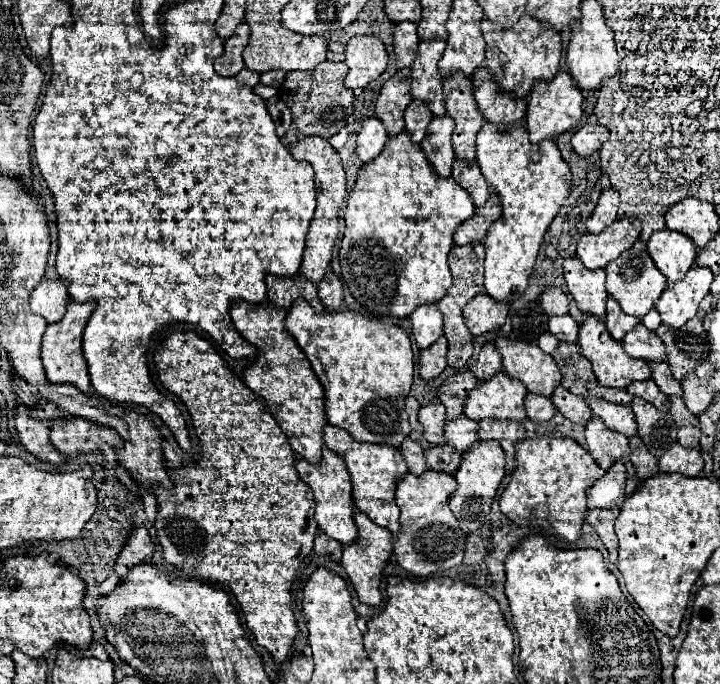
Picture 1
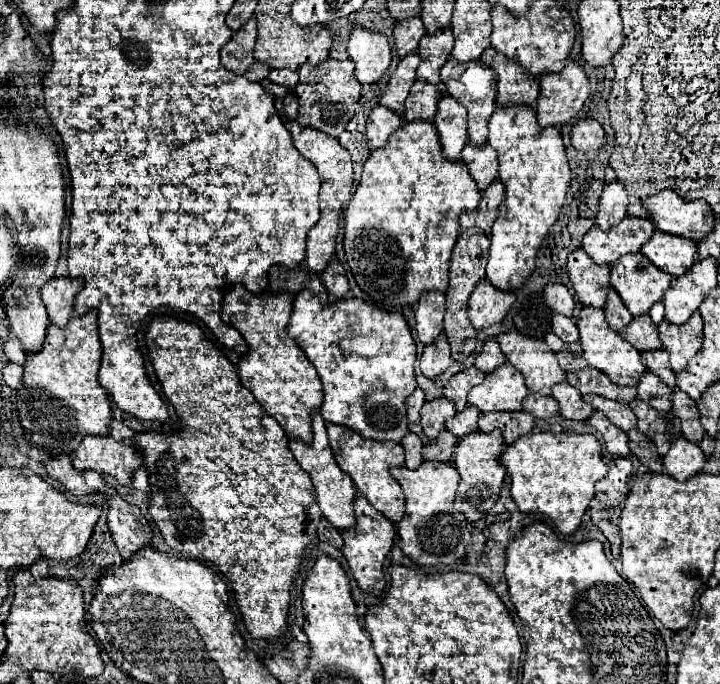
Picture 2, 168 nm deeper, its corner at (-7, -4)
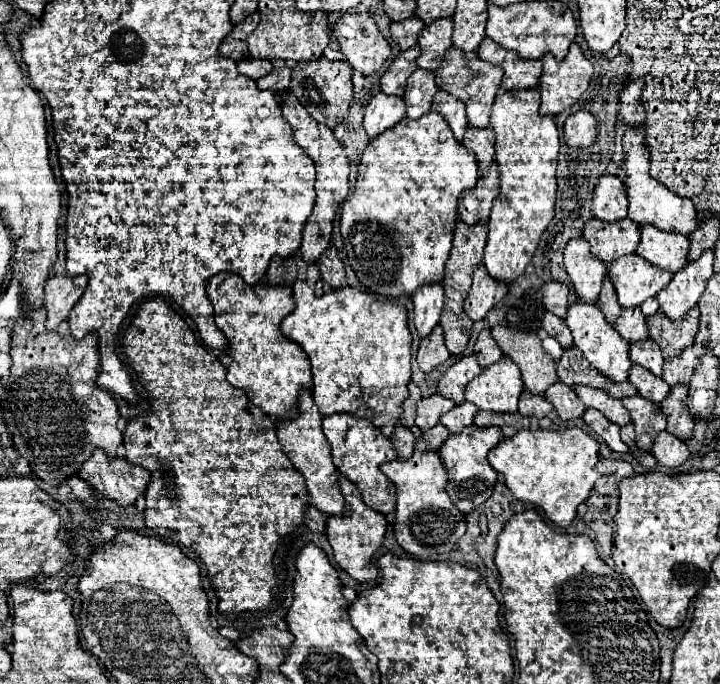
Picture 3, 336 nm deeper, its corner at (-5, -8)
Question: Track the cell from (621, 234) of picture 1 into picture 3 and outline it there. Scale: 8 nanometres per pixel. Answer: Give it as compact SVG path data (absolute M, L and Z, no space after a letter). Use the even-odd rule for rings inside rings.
M628 217L614 223L590 219L584 227L584 239L590 243L592 257L604 263L612 263L618 257L634 253L640 241L640 233L640 225Z

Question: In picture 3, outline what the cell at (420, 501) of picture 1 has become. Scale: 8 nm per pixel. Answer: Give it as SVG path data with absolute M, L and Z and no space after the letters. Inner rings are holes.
M414 451L410 459L406 461L396 459L396 461L384 463L380 469L390 481L394 481L396 493L398 493L396 523L394 523L394 535L398 545L412 557L428 559L428 561L450 553L450 549L466 533L466 517L458 513L458 509L454 507L454 503L450 501L446 493L448 473L438 453Z

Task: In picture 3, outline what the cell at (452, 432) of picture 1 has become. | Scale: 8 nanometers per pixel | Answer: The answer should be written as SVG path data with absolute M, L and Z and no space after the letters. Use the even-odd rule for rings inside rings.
M464 401L462 405L456 405L452 411L448 411L446 415L440 417L440 423L450 431L450 433L462 433L462 429L466 429L468 425L474 423L474 415L476 415L476 405Z

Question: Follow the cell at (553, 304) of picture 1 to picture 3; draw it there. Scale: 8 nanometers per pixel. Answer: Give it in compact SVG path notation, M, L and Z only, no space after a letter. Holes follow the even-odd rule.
M548 281L542 285L542 301L546 309L558 317L568 313L568 287L558 281Z

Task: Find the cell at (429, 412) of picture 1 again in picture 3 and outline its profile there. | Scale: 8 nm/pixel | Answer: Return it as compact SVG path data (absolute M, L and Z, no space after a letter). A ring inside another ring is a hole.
M432 395L426 399L418 401L418 415L416 415L416 425L420 431L428 431L440 423L440 417L448 413L454 407L454 401L442 397L442 395Z

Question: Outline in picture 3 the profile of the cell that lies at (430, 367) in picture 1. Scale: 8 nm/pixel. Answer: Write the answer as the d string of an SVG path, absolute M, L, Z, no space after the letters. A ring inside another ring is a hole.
M438 325L438 327L430 333L430 337L426 337L426 339L420 341L420 349L418 349L416 361L418 361L420 371L430 373L430 371L436 369L438 365L442 365L448 357L450 357L450 353L448 353L448 349L444 347L442 327Z

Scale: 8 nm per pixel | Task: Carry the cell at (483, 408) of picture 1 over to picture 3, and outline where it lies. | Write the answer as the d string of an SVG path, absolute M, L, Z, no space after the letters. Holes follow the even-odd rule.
M502 357L498 363L482 369L482 373L468 383L466 401L482 411L510 413L518 409L518 397L522 391L520 369L510 357Z

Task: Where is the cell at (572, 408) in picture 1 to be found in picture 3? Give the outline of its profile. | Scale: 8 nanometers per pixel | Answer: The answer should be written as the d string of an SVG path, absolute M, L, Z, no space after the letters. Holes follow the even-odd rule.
M560 381L554 383L552 387L548 387L546 393L544 393L544 397L554 405L558 417L564 419L564 421L578 419L586 411L586 407L582 405L582 401L576 397L574 389L568 387L568 385L564 385L564 383L560 383Z

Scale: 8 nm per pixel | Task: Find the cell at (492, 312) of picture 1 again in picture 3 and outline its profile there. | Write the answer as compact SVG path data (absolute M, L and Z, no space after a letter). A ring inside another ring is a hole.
M478 265L472 275L472 287L466 297L464 311L472 321L480 321L490 313L490 309L496 303L500 303L506 297L506 293L508 293L508 285L492 279L486 273L484 265Z

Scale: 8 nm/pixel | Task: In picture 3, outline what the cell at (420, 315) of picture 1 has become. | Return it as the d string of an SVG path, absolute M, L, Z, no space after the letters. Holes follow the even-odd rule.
M424 285L414 295L414 325L418 335L424 339L438 325L442 307L444 307L444 289L442 285Z

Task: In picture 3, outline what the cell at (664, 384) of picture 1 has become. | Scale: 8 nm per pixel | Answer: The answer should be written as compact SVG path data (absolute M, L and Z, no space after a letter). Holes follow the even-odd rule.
M648 339L648 341L642 341L642 343L632 343L630 345L630 361L634 365L642 365L646 367L650 373L654 373L656 377L662 377L662 363L664 363L664 357L658 349L658 345Z

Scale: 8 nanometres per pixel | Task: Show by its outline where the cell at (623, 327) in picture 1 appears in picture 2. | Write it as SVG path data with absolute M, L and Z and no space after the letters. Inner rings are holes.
M612 287L608 291L608 299L606 299L604 313L606 313L606 323L610 325L610 329L614 329L618 333L624 331L624 327L628 325L628 321L632 321L630 311L626 309L626 305L620 299L620 295Z

